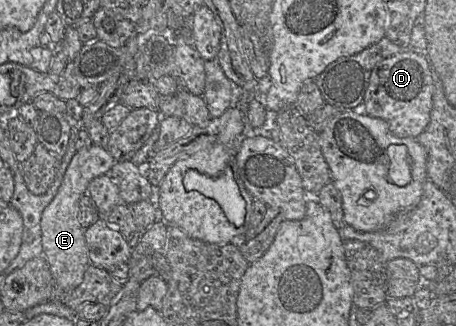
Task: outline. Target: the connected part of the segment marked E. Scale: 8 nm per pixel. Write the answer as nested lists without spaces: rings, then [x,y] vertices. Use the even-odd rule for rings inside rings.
[[[94,144],[77,151],[66,169],[58,192],[42,213],[43,256],[50,266],[55,282],[64,291],[71,291],[79,286],[91,264],[85,229],[78,220],[80,199],[87,192],[89,183],[98,176],[108,174],[115,163],[105,148]]]

